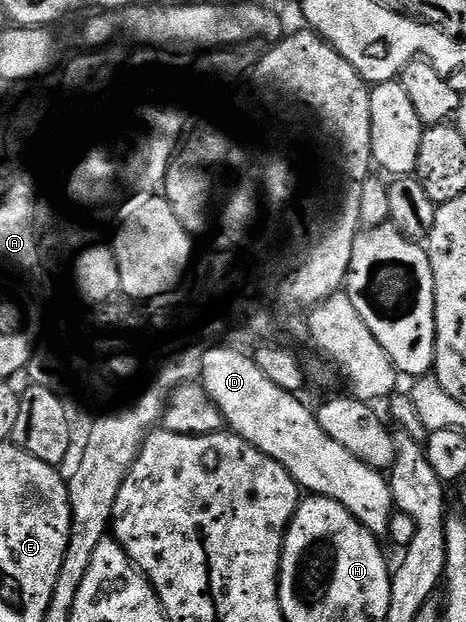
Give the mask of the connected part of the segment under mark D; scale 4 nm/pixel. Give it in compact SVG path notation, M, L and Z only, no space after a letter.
M212 350L202 358L202 385L222 412L227 429L244 442L273 458L300 487L318 498L329 498L346 508L371 534L388 534L394 505L389 479L381 471L370 468L350 456L342 444L330 440L322 432L315 413L307 410L297 395L278 388L258 368L255 357L236 350Z

